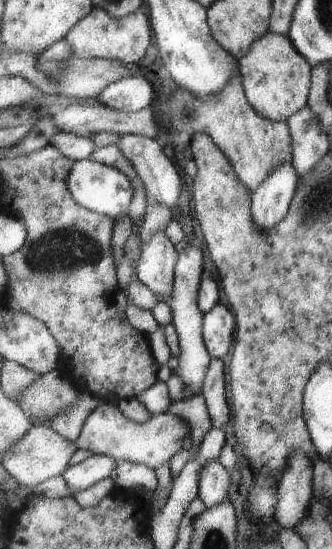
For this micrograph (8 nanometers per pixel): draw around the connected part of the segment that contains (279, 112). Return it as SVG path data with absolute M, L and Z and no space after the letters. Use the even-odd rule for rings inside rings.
M272 30L259 39L250 53L240 60L240 72L250 103L262 115L275 121L288 121L294 114L309 106L313 89L313 68L313 64L296 47L289 35L274 33Z

